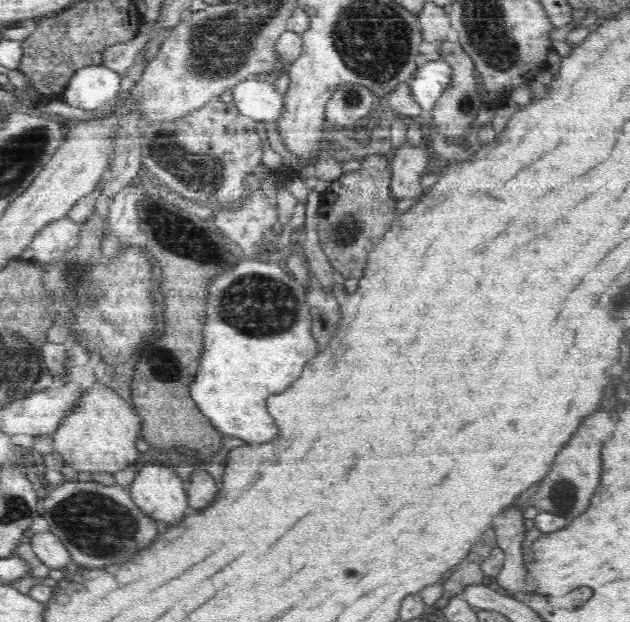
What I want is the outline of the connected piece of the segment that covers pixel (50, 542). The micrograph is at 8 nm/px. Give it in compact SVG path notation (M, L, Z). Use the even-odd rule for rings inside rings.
M51 531L39 532L30 538L31 547L36 558L49 569L65 570L72 562L71 554L67 547Z

